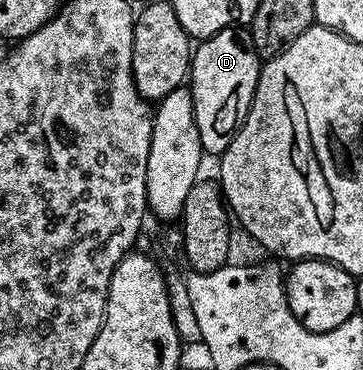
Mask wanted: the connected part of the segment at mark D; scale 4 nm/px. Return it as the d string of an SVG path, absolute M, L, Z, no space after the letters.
M247 27L218 30L218 34L195 45L190 65L190 87L198 138L202 138L205 153L219 157L236 137L236 131L244 123L252 105L261 67L262 57L252 45L252 33Z

